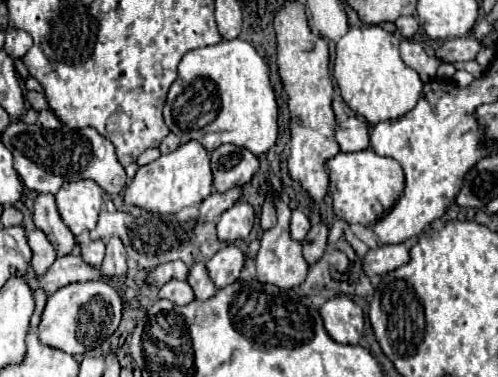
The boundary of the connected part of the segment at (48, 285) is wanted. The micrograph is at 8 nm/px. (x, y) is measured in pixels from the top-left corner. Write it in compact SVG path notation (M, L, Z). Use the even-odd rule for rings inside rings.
M63 256L53 262L53 266L47 270L47 274L37 282L33 274L27 276L31 282L31 290L43 288L47 294L57 292L59 288L73 284L73 282L89 282L89 280L99 280L101 272L99 268L87 264L81 256Z

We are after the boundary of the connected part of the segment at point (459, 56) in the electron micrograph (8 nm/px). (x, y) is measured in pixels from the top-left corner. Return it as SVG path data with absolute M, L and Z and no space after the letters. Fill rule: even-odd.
M463 36L463 38L453 38L453 40L445 40L437 50L435 56L443 62L463 62L463 60L475 60L477 52L481 50L481 44L477 40L473 40L471 36Z

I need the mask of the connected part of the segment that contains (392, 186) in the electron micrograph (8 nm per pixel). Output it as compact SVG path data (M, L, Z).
M371 148L361 152L339 152L331 160L327 160L327 172L329 172L329 190L333 196L333 210L339 218L343 218L349 224L361 224L361 226L373 226L377 220L381 220L401 198L405 178L401 166L387 156L377 156Z

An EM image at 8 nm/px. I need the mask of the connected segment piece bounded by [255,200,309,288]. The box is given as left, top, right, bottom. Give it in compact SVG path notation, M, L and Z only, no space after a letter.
M277 200L277 224L267 230L263 236L261 236L261 248L257 252L257 258L255 258L255 266L257 266L257 280L259 282L269 282L269 284L275 284L279 288L293 288L293 286L299 286L303 284L305 276L307 276L307 260L303 258L303 244L293 240L291 234L289 234L289 222L291 222L291 210L285 202Z

